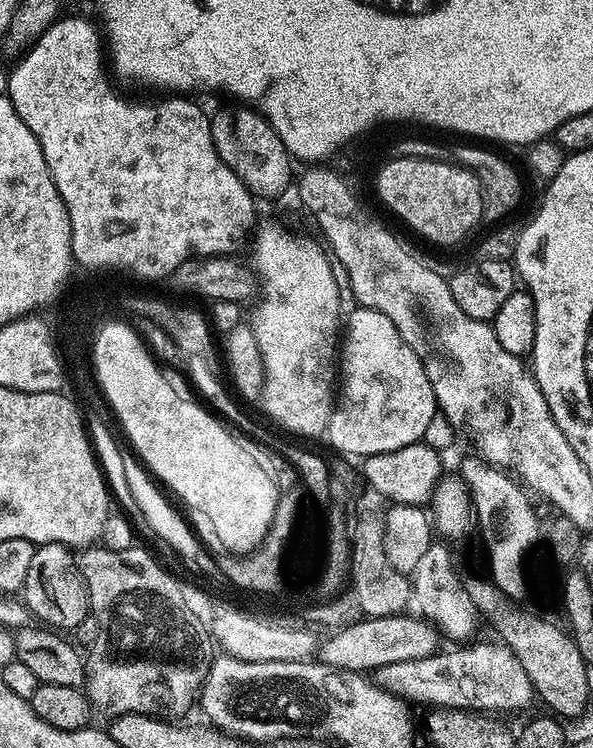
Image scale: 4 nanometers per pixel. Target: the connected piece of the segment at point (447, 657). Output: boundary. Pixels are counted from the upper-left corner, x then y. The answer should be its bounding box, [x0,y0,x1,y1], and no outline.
[374,642,534,714]

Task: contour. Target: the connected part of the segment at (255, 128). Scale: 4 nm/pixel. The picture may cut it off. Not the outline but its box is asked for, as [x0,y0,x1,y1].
[210,106,294,200]

